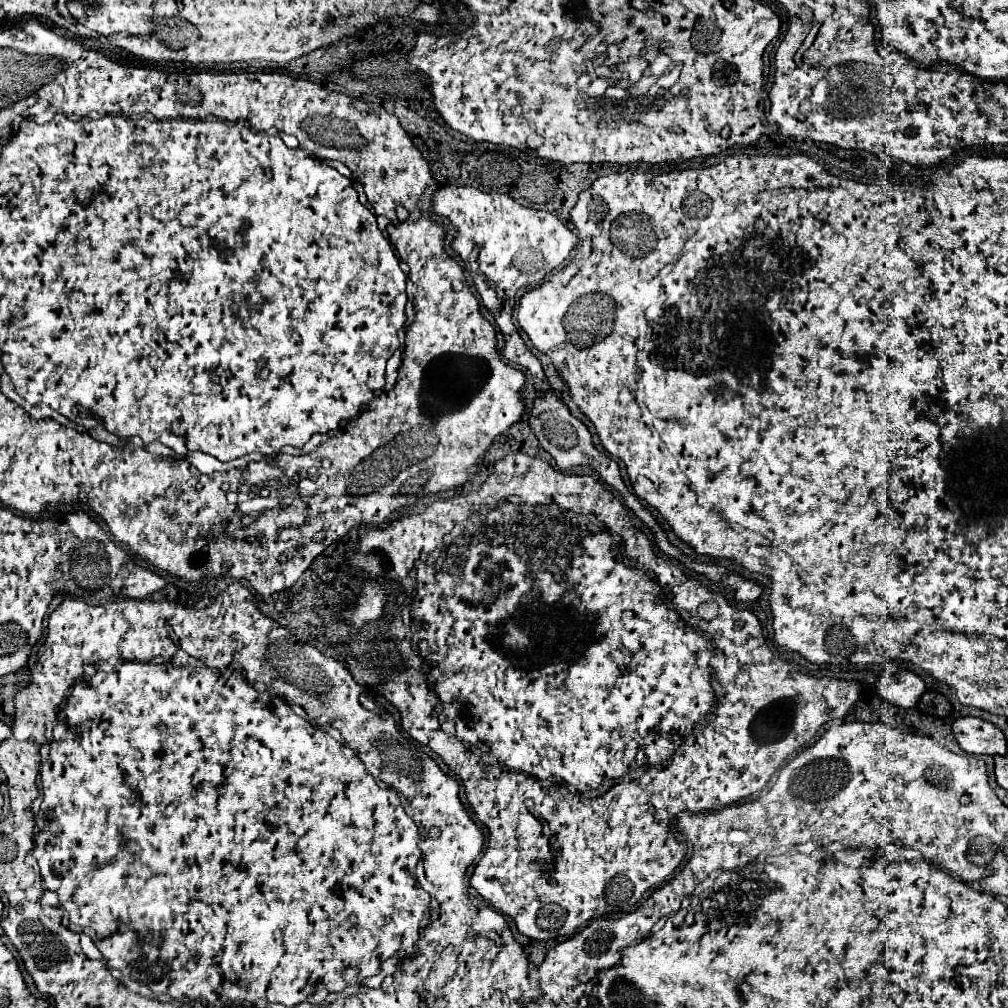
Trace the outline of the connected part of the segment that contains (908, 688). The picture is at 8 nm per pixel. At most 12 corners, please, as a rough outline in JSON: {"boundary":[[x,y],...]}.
{"boundary":[[887,663],[877,691],[889,703],[909,709],[925,693],[917,673]]}

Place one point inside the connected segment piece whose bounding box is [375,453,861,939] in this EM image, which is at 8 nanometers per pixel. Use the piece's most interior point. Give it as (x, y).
(611, 680)

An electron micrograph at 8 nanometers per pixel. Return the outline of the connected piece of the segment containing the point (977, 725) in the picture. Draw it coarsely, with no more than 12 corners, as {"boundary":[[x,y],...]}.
{"boundary":[[979,717],[951,723],[959,747],[1005,755],[1005,735]]}

